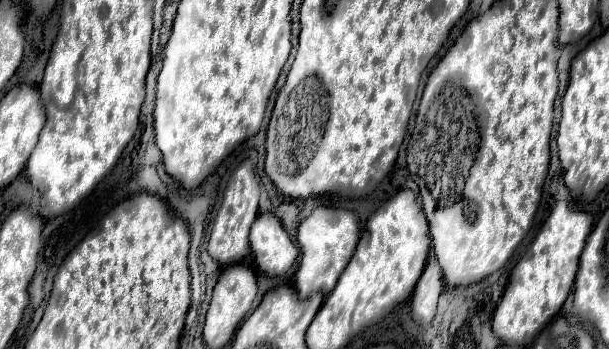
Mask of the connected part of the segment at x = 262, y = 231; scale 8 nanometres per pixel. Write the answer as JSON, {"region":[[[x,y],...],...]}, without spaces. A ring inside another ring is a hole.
{"region":[[[263,212],[255,218],[249,242],[259,270],[267,276],[285,274],[295,264],[299,254],[299,250],[283,230],[279,218],[271,212]]]}

